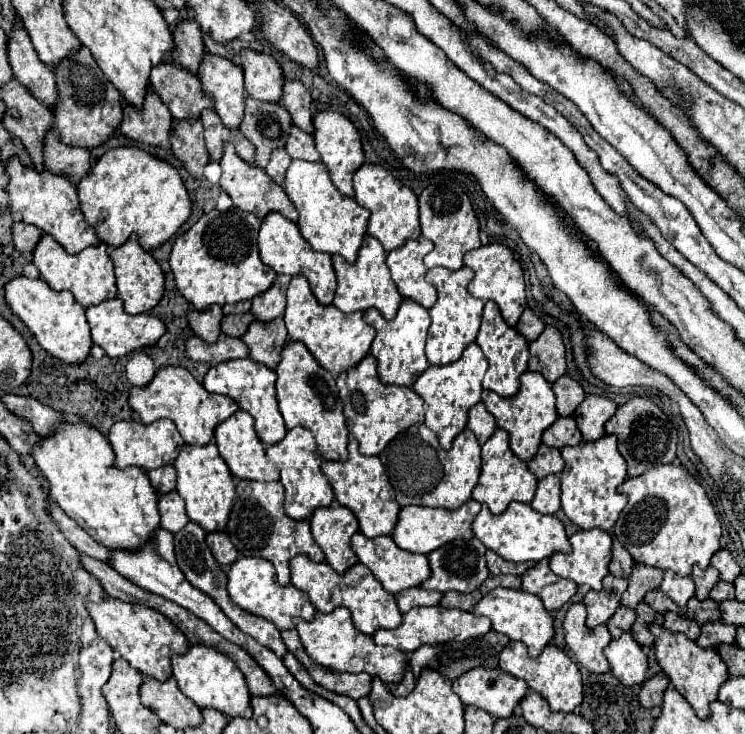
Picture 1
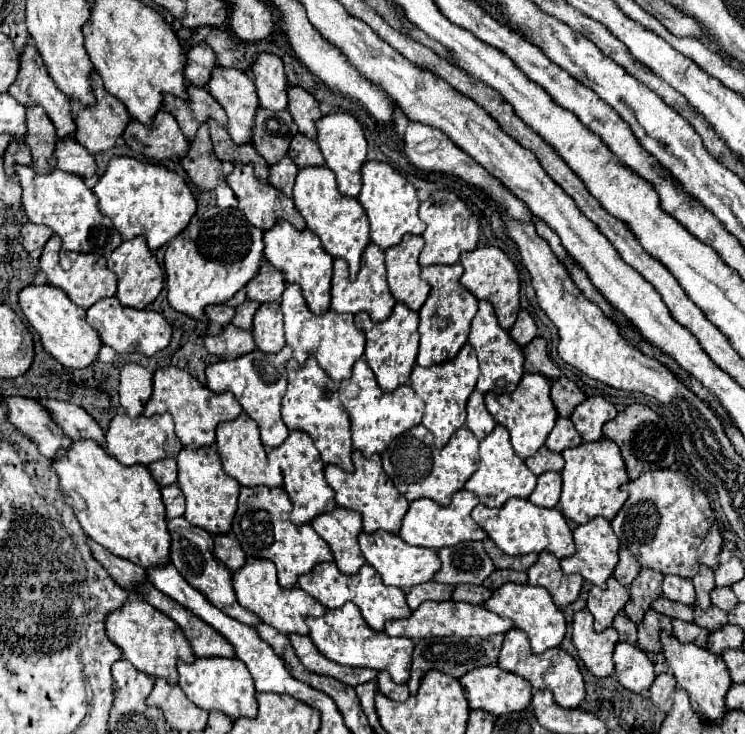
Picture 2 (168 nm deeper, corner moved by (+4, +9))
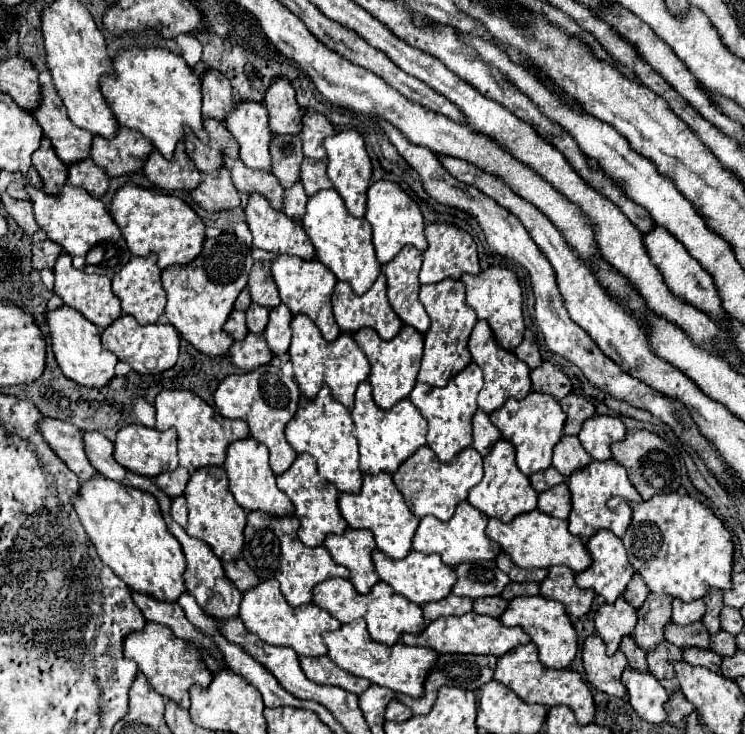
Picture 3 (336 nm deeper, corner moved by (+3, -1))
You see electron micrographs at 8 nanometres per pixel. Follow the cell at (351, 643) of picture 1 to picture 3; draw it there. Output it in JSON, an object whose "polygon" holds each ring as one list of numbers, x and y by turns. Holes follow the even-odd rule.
{"polygon":[[355,619,347,625,341,625,339,631,329,631,323,635,323,641,329,649,329,659,341,667,343,671,349,671,357,677,365,677,371,683,377,683,381,687,387,687,395,693,405,693,413,699,421,697,425,675,429,673,429,667,435,663,437,653,425,647,409,647,403,643,395,645,381,645,373,641,367,633,365,619]]}

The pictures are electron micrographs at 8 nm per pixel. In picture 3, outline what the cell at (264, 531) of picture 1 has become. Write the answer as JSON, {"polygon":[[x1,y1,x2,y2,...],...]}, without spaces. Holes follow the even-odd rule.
{"polygon":[[251,511,245,525,245,545,243,559,253,567,261,579,277,579,281,583,283,597,293,605,305,605,311,601,311,589,331,577,349,577,349,571,343,565,337,565,329,551,321,547,305,547,297,539,299,521,293,517,271,517,263,511]]}

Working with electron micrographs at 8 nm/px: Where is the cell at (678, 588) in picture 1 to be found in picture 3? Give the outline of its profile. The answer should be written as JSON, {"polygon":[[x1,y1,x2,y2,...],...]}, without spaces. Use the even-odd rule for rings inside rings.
{"polygon":[[673,599,673,621,679,625,689,625,693,621,699,621,701,615,705,613,705,605,701,599,697,601,681,601,681,599]]}

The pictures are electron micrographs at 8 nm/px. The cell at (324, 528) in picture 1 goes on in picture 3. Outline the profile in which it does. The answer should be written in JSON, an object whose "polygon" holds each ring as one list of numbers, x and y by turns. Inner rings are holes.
{"polygon":[[347,529,341,535,327,535,323,545,339,565,349,569,349,581,359,593,369,593,369,589,379,581,371,561,371,551,375,549,371,531]]}

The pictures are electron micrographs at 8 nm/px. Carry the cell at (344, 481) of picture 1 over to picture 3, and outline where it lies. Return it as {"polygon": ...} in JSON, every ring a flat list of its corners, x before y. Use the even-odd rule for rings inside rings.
{"polygon":[[389,473,379,475,363,475,361,493,341,493,339,495,339,511,351,529,369,529,375,535,377,549,393,559,403,559,411,551,411,537,419,525,419,517,415,517,405,505,403,495,397,491]]}

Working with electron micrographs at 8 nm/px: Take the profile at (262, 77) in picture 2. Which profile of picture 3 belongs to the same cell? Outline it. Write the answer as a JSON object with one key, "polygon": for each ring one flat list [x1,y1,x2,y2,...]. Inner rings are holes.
{"polygon":[[287,77,273,79,263,103,269,111,269,125,273,133,295,135,301,131,301,107,295,101,295,91]]}

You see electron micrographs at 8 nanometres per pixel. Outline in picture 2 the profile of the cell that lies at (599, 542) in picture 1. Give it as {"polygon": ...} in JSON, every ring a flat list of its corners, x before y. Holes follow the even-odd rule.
{"polygon":[[600,517,600,519,592,519,580,527,576,527,574,531,574,543,576,543,576,553,568,559,562,559,560,565,564,569,564,573,578,573,582,575,588,583,598,585,598,587,606,587,606,579,612,577,620,557,618,557,618,549,620,549,620,541,616,537,616,533,610,527,610,521]]}

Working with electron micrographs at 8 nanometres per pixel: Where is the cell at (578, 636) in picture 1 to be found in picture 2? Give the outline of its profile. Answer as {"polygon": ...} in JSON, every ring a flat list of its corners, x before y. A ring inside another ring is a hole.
{"polygon":[[580,611,574,615,572,623,572,641,578,649,580,659,584,661,586,669,596,677,610,677,614,673,612,653,618,643,616,629,606,629,596,633,592,629,592,615,590,611]]}

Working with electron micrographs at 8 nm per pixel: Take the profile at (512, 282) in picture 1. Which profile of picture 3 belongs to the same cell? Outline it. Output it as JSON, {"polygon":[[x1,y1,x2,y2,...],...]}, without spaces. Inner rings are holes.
{"polygon":[[493,265,477,275,463,275,461,277,469,299,467,303,475,309,477,317,479,319,485,319,489,323,489,327,493,329,495,333,495,339,501,347,513,351,521,339,523,339,523,331,525,331,525,323,523,323,523,313,521,313,521,307,523,307,523,295,521,295,521,285,519,285,519,279,513,271,505,269,505,267,499,267,499,265]]}

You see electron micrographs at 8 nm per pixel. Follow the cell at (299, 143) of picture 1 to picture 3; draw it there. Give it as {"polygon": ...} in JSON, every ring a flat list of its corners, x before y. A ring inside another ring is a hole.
{"polygon":[[305,157,301,163,301,183,305,187,307,195,313,195,315,191,329,189,329,177,325,175,325,161,315,161]]}

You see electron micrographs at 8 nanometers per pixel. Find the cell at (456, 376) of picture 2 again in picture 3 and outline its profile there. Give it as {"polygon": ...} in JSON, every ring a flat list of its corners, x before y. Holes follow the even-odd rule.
{"polygon":[[469,363,461,373,457,373,445,387,431,387,425,383,417,383,409,395,413,405,423,411,423,417,429,423,427,445,435,451,441,463,449,463,453,455,471,445,471,417,477,411,477,395,483,387,481,369,475,363]]}

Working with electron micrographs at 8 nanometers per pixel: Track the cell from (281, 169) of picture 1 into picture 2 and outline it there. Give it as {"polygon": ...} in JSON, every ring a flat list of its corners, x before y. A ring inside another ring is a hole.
{"polygon":[[286,155,282,161,270,167,270,185,278,187,286,197,292,197,296,173,298,173,296,163]]}

